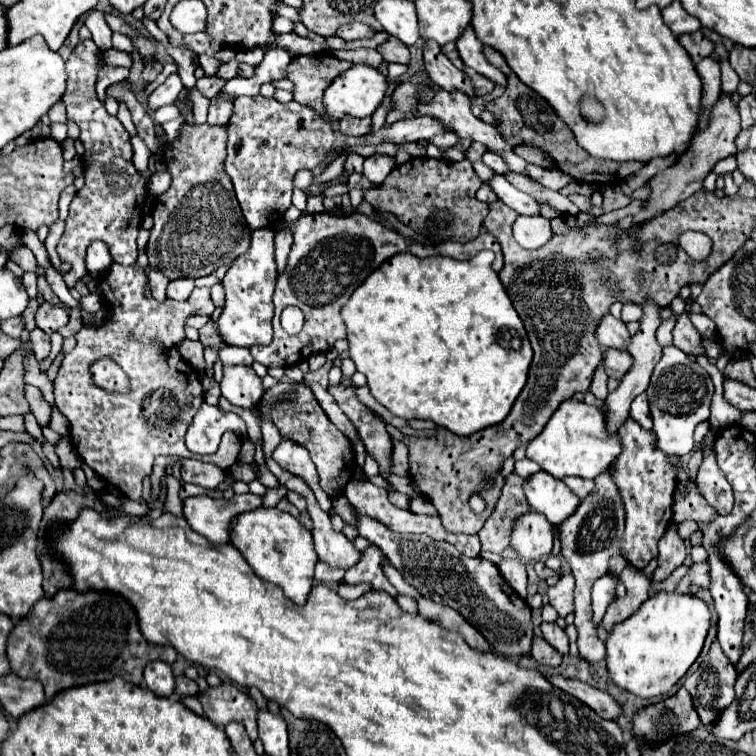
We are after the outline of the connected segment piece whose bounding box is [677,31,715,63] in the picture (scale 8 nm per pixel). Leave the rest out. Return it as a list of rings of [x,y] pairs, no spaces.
[[[695,31],[695,33],[685,33],[685,35],[679,35],[677,37],[679,43],[687,49],[687,53],[691,55],[693,63],[699,63],[703,57],[711,55],[713,49],[715,49],[715,43],[711,39],[707,39],[701,31]]]

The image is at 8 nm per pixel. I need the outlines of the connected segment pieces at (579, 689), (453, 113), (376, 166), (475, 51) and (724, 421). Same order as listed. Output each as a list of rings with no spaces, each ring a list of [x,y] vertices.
[[[547,675],[547,679],[549,679],[549,683],[557,685],[557,689],[561,689],[561,691],[577,697],[585,705],[589,705],[603,719],[615,719],[621,713],[621,707],[611,699],[609,693],[599,691],[579,679],[569,679],[563,675]]]
[[[439,89],[435,95],[433,95],[433,101],[431,103],[421,103],[419,105],[419,115],[427,115],[427,117],[435,117],[437,121],[443,121],[443,125],[449,125],[447,129],[455,131],[457,137],[463,137],[463,139],[473,139],[473,141],[479,141],[479,143],[485,143],[491,151],[495,151],[497,155],[501,155],[505,159],[505,163],[509,165],[511,171],[517,171],[517,173],[525,173],[525,165],[527,161],[523,161],[521,157],[517,157],[513,153],[513,147],[509,147],[503,137],[499,137],[497,129],[491,125],[491,123],[483,123],[479,121],[473,113],[471,113],[471,99],[465,95],[465,93],[459,93],[459,91],[445,91],[445,89]]]
[[[371,155],[365,159],[363,163],[363,175],[373,183],[373,185],[381,185],[385,181],[385,177],[391,173],[391,169],[395,167],[395,159],[393,157],[383,157],[383,155]]]
[[[471,27],[457,39],[457,51],[459,51],[463,63],[465,63],[467,67],[475,69],[477,73],[481,73],[483,77],[487,77],[489,81],[493,81],[495,85],[505,87],[505,85],[507,85],[505,75],[483,57],[483,51],[481,51],[481,49],[483,49],[483,45],[477,41],[475,31],[473,31]]]
[[[697,357],[697,363],[709,371],[713,383],[715,383],[715,393],[713,393],[713,403],[711,403],[711,429],[713,431],[723,431],[727,427],[739,425],[741,423],[741,411],[733,409],[731,403],[723,399],[723,375],[715,365],[707,361],[707,357]]]

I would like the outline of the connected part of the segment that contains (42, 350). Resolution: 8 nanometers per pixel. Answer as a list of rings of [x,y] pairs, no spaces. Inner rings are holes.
[[[33,329],[31,331],[31,349],[33,349],[33,355],[37,361],[43,361],[49,351],[51,351],[51,339],[47,333],[43,333],[41,329]]]

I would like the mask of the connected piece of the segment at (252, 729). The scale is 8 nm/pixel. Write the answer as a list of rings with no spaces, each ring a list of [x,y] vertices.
[[[221,683],[219,687],[209,687],[199,695],[205,717],[223,729],[227,723],[237,721],[245,725],[251,741],[257,739],[257,705],[255,701],[233,683]]]

